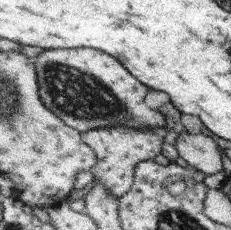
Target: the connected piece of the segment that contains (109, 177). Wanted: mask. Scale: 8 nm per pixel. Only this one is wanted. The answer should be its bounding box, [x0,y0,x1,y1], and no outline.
[84,124,163,197]

